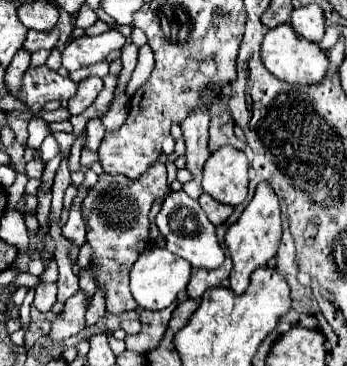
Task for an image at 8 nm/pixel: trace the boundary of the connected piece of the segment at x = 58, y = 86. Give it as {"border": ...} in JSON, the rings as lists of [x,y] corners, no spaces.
{"border":[[[47,66],[29,68],[23,76],[21,100],[33,110],[39,112],[45,102],[53,100],[68,101],[77,92],[77,85],[69,77],[51,72]]]}

